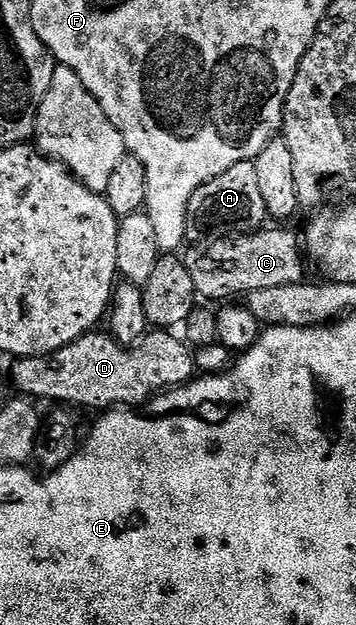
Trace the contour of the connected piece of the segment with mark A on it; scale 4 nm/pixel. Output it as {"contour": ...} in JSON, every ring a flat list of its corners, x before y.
{"contour":[[255,161,234,164,234,168,226,168,222,176,214,176,214,180,202,184,202,188,190,196,188,220,193,227,205,230,208,236,239,236,265,229,269,216,258,185]]}

